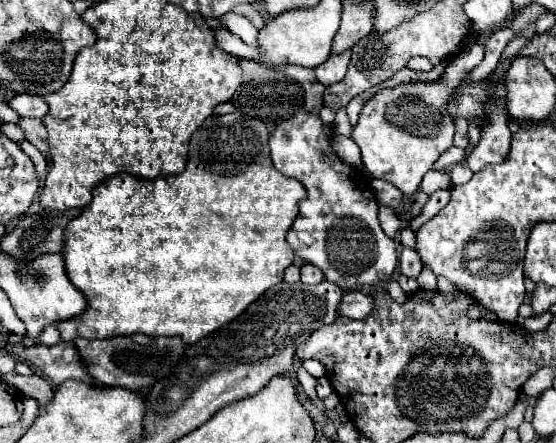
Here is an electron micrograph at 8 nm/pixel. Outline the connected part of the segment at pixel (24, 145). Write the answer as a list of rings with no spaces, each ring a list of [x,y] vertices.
[[[21,141],[19,143],[21,145],[21,149],[31,157],[31,161],[33,161],[33,165],[35,165],[35,171],[37,171],[37,177],[45,177],[47,175],[47,161],[45,161],[45,157],[33,147],[33,145],[29,145],[29,141]]]

